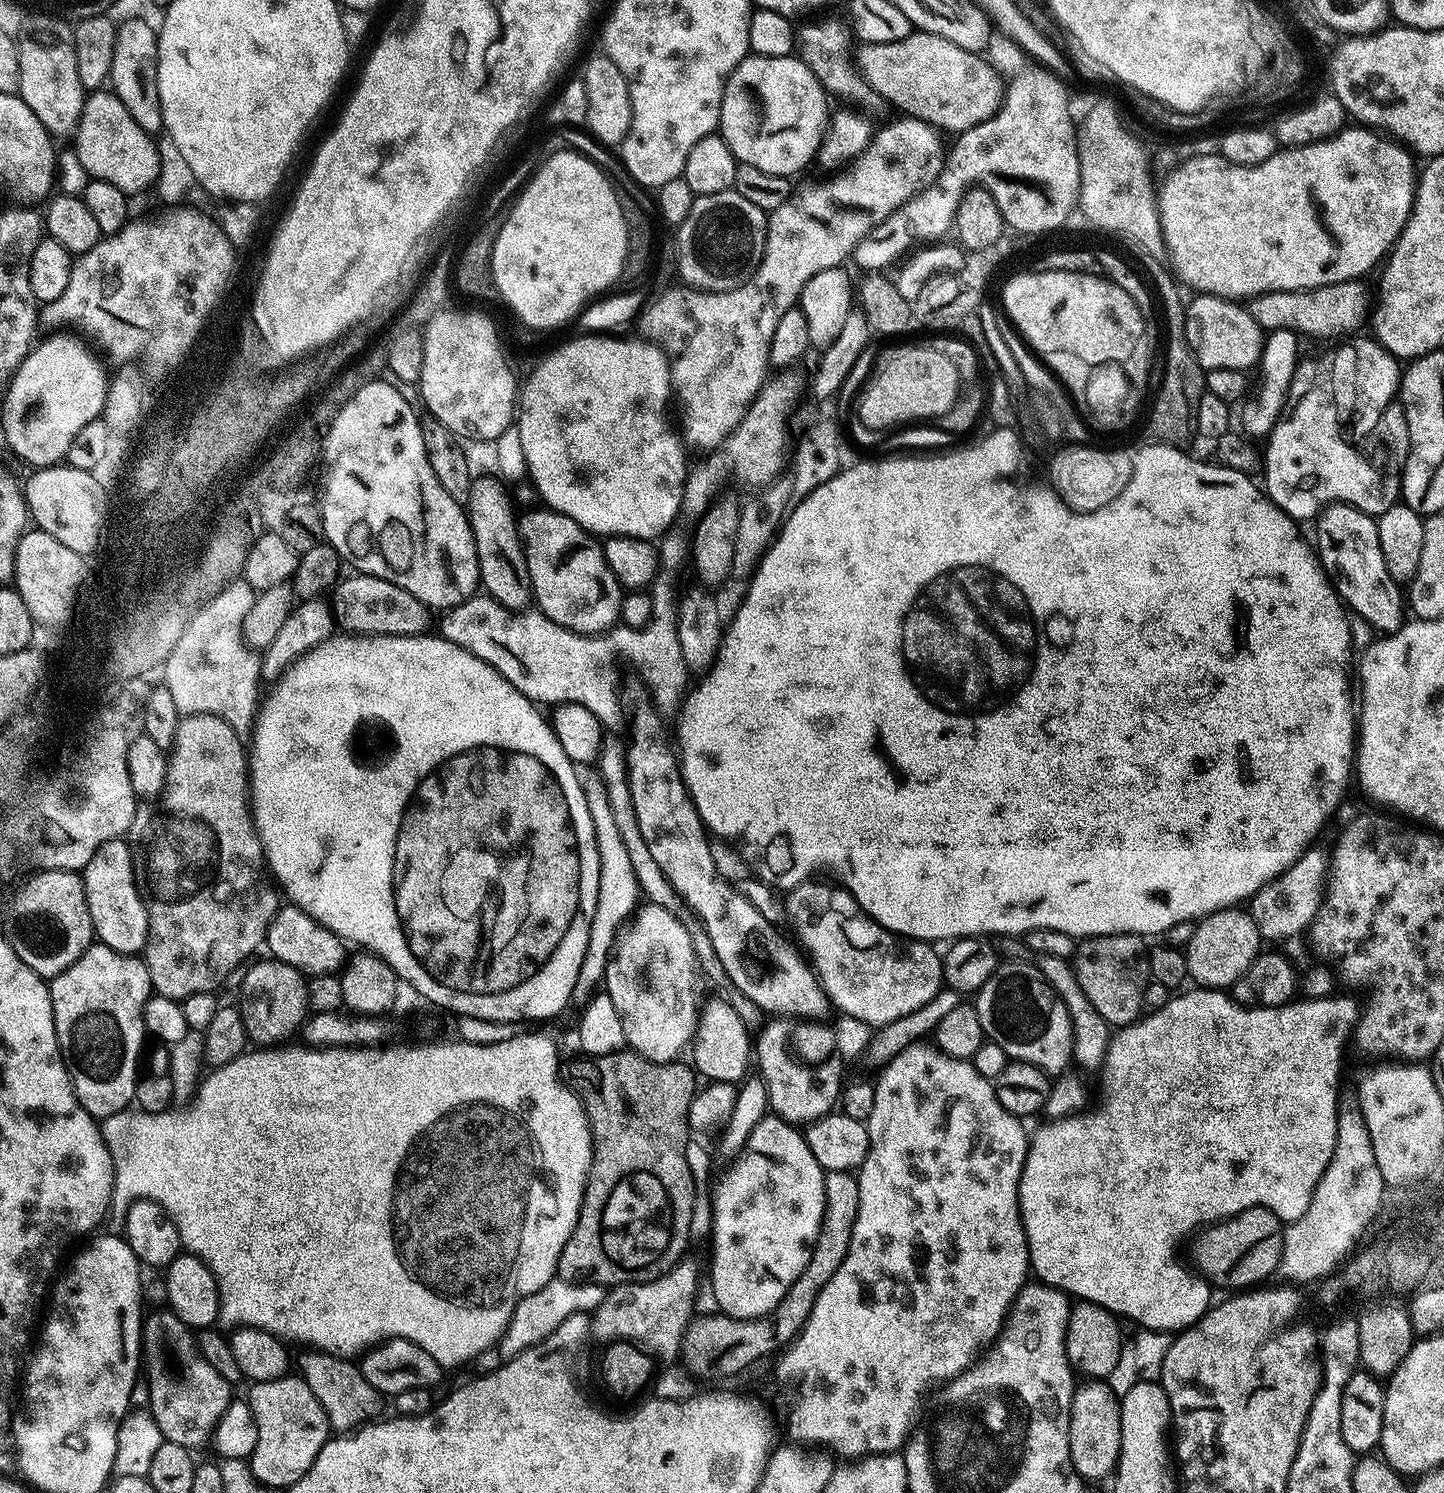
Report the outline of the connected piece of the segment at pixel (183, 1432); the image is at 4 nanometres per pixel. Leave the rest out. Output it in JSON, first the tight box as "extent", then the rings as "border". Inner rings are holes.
{"extent":[142,1310,234,1450],"border":[[[165,1310],[165,1312],[152,1312],[147,1313],[146,1319],[142,1324],[142,1364],[146,1369],[146,1376],[148,1372],[148,1404],[150,1407],[150,1414],[154,1418],[154,1422],[158,1422],[158,1430],[164,1435],[165,1440],[174,1442],[178,1446],[186,1446],[193,1450],[199,1449],[199,1444],[207,1445],[212,1438],[212,1431],[215,1430],[217,1422],[222,1418],[222,1414],[228,1409],[229,1404],[234,1399],[234,1393],[232,1393],[233,1385],[228,1383],[226,1378],[222,1378],[222,1374],[218,1372],[207,1361],[206,1357],[200,1352],[200,1347],[197,1344],[197,1333],[193,1329],[189,1328],[186,1322],[182,1322],[176,1317],[176,1313],[171,1310]]]}

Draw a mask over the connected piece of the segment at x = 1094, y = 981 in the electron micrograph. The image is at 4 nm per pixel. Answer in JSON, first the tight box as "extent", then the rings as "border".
{"extent":[1074,934,1152,1029],"border":[[[1130,934],[1094,936],[1077,947],[1074,967],[1078,986],[1082,986],[1082,994],[1090,998],[1094,1010],[1098,1010],[1113,1029],[1133,1024],[1145,1011],[1144,995],[1152,980],[1148,950],[1145,937]]]}

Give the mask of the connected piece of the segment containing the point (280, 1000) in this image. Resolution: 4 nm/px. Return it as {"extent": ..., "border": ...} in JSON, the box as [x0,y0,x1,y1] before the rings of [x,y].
{"extent":[240,958,310,1046],"border":[[[265,958],[257,964],[247,965],[248,973],[240,984],[244,1002],[240,1004],[248,1038],[253,1045],[268,1046],[279,1036],[292,1036],[301,1031],[302,1025],[310,1015],[308,1007],[308,980],[305,973],[299,972],[281,960]]]}

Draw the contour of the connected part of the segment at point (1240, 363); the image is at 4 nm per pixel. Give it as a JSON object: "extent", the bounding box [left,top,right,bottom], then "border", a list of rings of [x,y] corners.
{"extent":[1184,294,1266,370],"border":[[[1196,294],[1184,309],[1184,337],[1206,370],[1249,370],[1255,369],[1260,363],[1266,332],[1258,322],[1254,322],[1243,303],[1233,302],[1223,296]]]}

